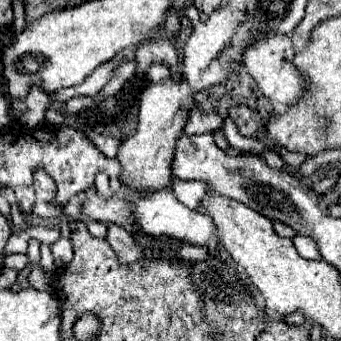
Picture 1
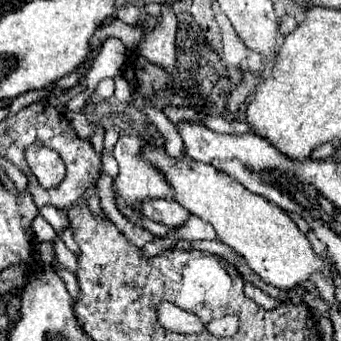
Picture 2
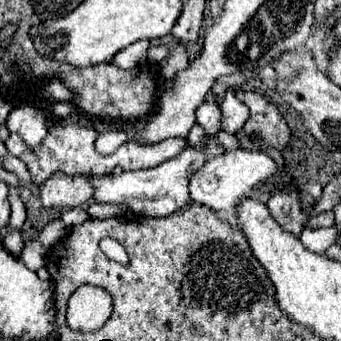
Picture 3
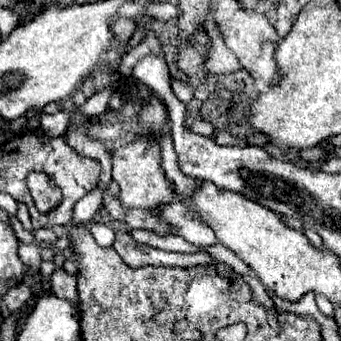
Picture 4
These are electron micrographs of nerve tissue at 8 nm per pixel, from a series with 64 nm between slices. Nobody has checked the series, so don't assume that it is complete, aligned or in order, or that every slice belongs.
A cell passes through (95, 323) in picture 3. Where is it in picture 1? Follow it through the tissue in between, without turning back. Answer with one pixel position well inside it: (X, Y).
(86, 327)

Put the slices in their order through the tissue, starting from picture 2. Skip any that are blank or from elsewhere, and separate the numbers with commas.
2, 4, 1, 3

